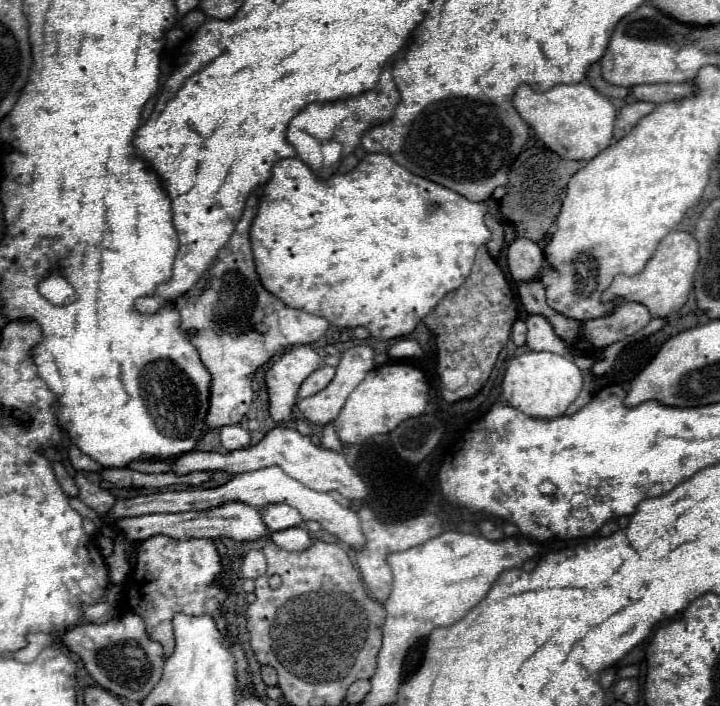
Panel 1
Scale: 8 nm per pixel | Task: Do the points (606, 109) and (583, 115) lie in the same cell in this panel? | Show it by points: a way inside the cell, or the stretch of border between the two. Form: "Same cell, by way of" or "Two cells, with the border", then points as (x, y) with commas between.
Same cell, by way of (595, 112)

